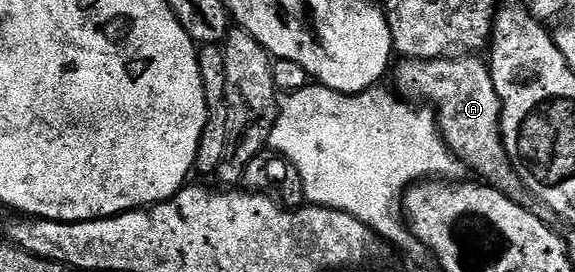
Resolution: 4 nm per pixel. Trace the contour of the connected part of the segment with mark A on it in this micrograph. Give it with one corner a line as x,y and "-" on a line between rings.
482,57
408,58
400,61
399,71
395,74
395,82
400,90
398,93
411,100
428,98
431,101
428,102
430,109
437,115
439,129
451,153
462,159
470,169
472,166
477,173
484,174
479,176
503,193
511,195
514,202
530,207
533,202
531,193
516,174
503,146
503,105
493,88
490,65
479,58

